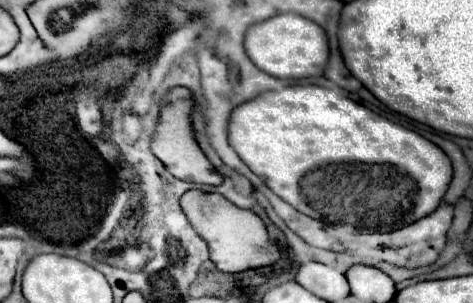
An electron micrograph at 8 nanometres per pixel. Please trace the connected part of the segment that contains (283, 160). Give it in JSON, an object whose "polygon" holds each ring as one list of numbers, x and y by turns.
{"polygon":[[285,86,281,90,269,90,259,94,257,98,237,106,231,112,231,126,229,126,229,138,231,138,231,146,233,150,243,158,243,162,247,162,247,166,259,174,259,178,263,178,263,182,267,182,267,186,271,186,271,190,275,190,275,194,279,194,279,198,283,198,285,202,289,202,291,206,295,206,299,212,315,218,315,220,323,220,323,224,353,224,355,228,363,228,363,230,373,230,373,232,393,232,399,230,403,226,409,226,425,216,429,216,431,212,437,210,437,206,443,202,443,196,451,184,453,178,453,164,451,158,433,142,429,142,427,138,423,138,421,134,395,124,387,118,383,118,381,114,375,114,373,110,365,108,363,104,341,96,329,88,323,86]]}

